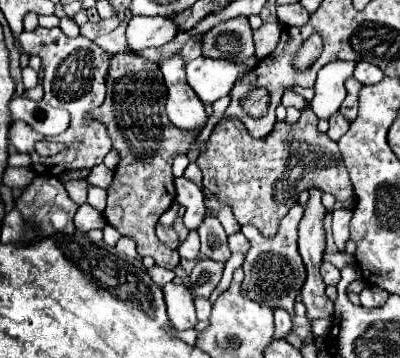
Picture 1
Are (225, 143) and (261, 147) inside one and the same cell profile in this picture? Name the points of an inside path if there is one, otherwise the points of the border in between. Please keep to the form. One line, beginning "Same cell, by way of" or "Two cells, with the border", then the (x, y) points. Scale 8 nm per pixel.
Same cell, by way of (242, 145)

